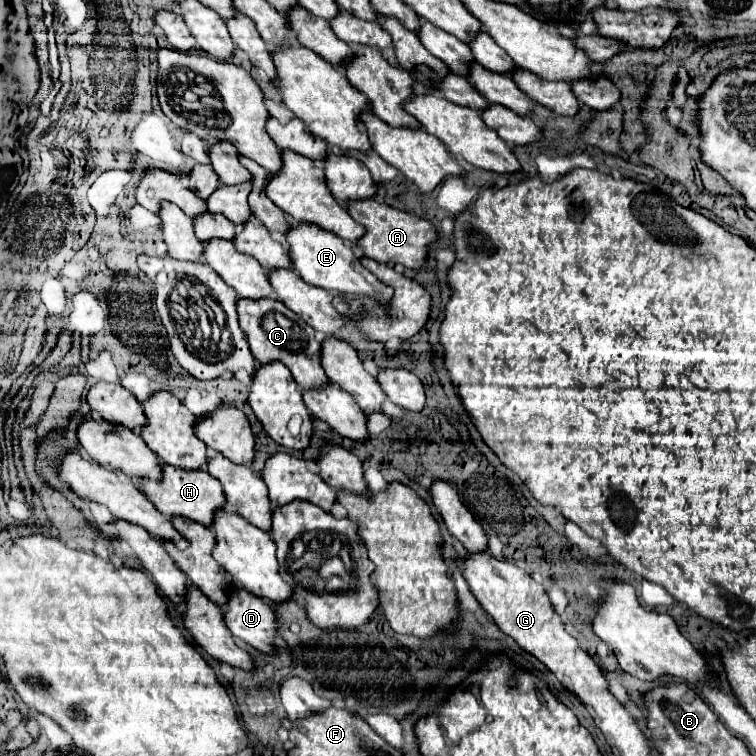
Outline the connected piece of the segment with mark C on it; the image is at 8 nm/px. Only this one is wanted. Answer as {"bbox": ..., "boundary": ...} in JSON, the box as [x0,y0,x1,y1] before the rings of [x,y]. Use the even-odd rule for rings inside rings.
{"bbox":[237,298,331,390],"boundary":[[[269,298],[239,300],[237,312],[239,312],[239,324],[247,334],[247,340],[249,340],[249,346],[251,346],[251,352],[253,352],[257,364],[267,364],[267,362],[279,360],[281,364],[285,364],[291,370],[295,382],[301,388],[317,390],[317,386],[331,384],[331,380],[327,378],[327,374],[321,366],[323,336],[315,334],[315,330],[307,322],[303,322],[297,314],[287,310],[287,306],[283,306],[281,302],[269,300]]]}

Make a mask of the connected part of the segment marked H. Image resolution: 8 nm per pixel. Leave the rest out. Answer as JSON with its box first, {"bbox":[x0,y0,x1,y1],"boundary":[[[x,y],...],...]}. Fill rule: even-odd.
{"bbox":[139,464,225,528],"boundary":[[[165,464],[163,468],[163,480],[161,482],[153,482],[153,480],[141,480],[139,482],[141,488],[145,490],[145,494],[149,496],[149,500],[157,506],[157,510],[165,516],[181,516],[187,520],[193,520],[197,524],[203,524],[207,528],[213,526],[213,518],[215,512],[225,508],[225,498],[223,498],[223,488],[219,486],[219,480],[213,478],[211,474],[203,472],[203,470],[195,470],[195,472],[187,472],[175,466]]]}

